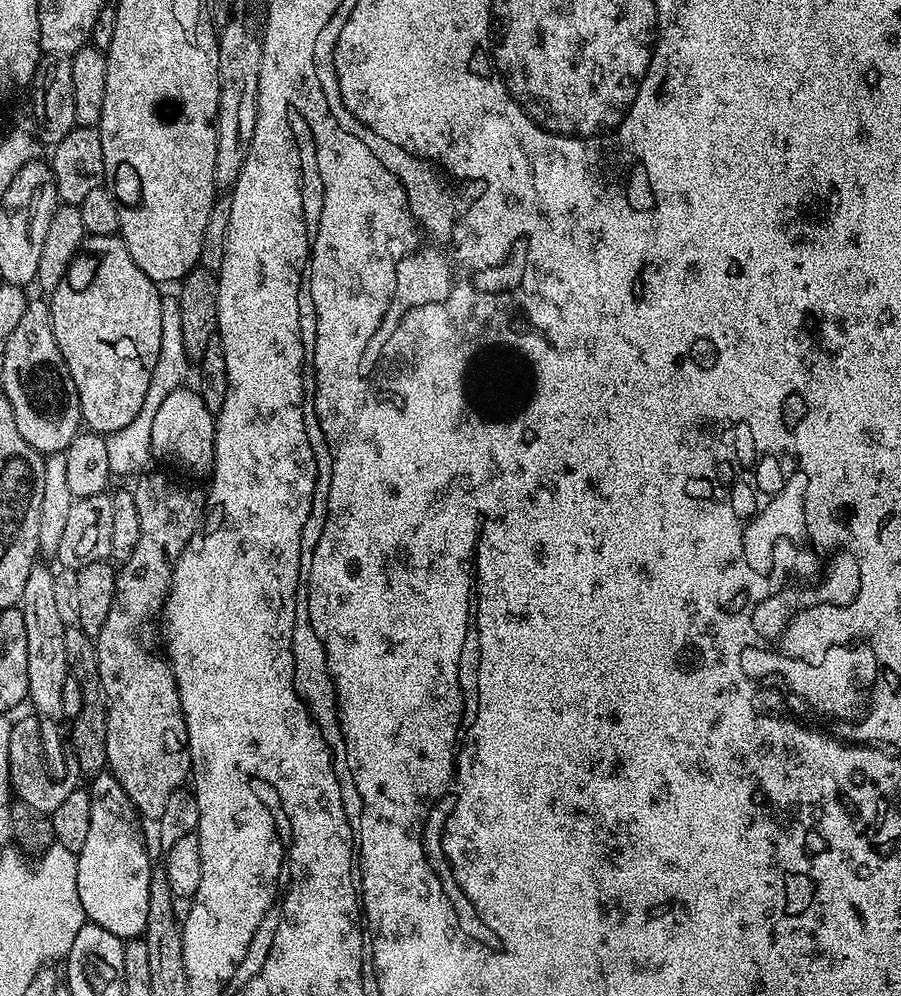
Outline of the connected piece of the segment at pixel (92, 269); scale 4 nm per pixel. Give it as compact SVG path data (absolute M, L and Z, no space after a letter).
M119 235L88 236L81 249L68 267L68 273L58 282L58 286L50 294L50 318L54 326L54 342L58 342L58 350L70 370L70 378L74 378L74 386L78 390L78 402L83 423L93 432L107 434L122 430L122 426L130 426L134 422L138 410L142 410L142 398L146 398L146 389L150 386L150 374L154 374L154 365L158 363L158 350L162 350L162 293L161 289L142 270L138 270L138 262L130 258L130 250L126 250L124 241Z

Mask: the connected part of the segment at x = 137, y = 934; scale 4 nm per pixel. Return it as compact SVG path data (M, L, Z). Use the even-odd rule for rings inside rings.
M105 770L91 777L90 791L90 831L82 850L76 853L76 869L78 870L78 898L82 902L85 917L91 923L102 926L102 930L110 930L122 941L143 937L146 926L146 909L150 907L150 878L152 877L153 861L148 861L148 852L144 849L144 836L140 833L141 821L126 790Z

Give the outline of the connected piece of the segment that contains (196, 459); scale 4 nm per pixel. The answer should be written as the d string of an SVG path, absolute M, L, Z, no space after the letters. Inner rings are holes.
M181 386L174 394L167 396L158 406L158 415L154 418L154 427L150 434L152 455L161 460L169 469L181 468L184 472L193 472L200 476L211 473L214 466L214 438L216 437L216 418L202 402L195 387Z

